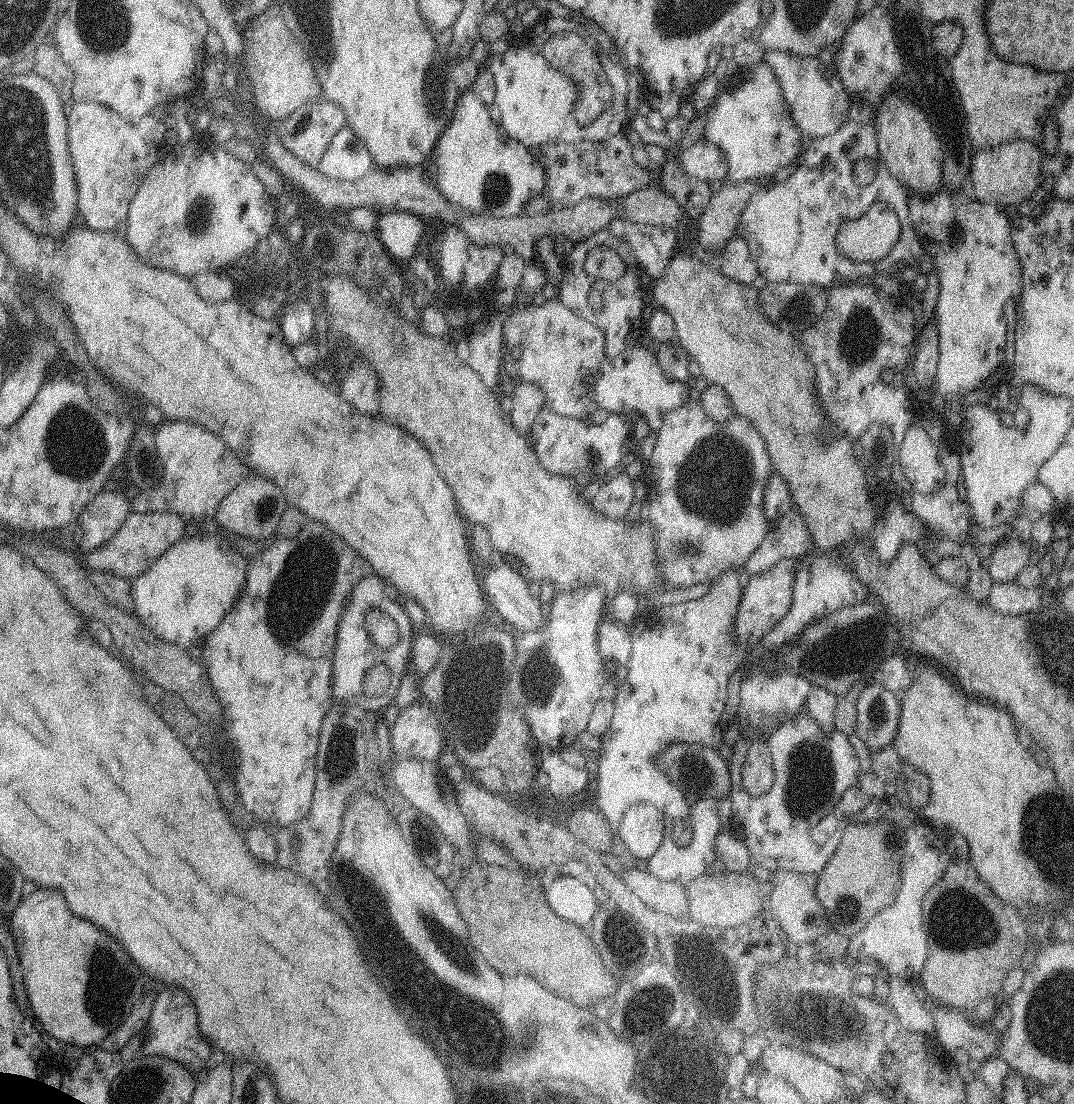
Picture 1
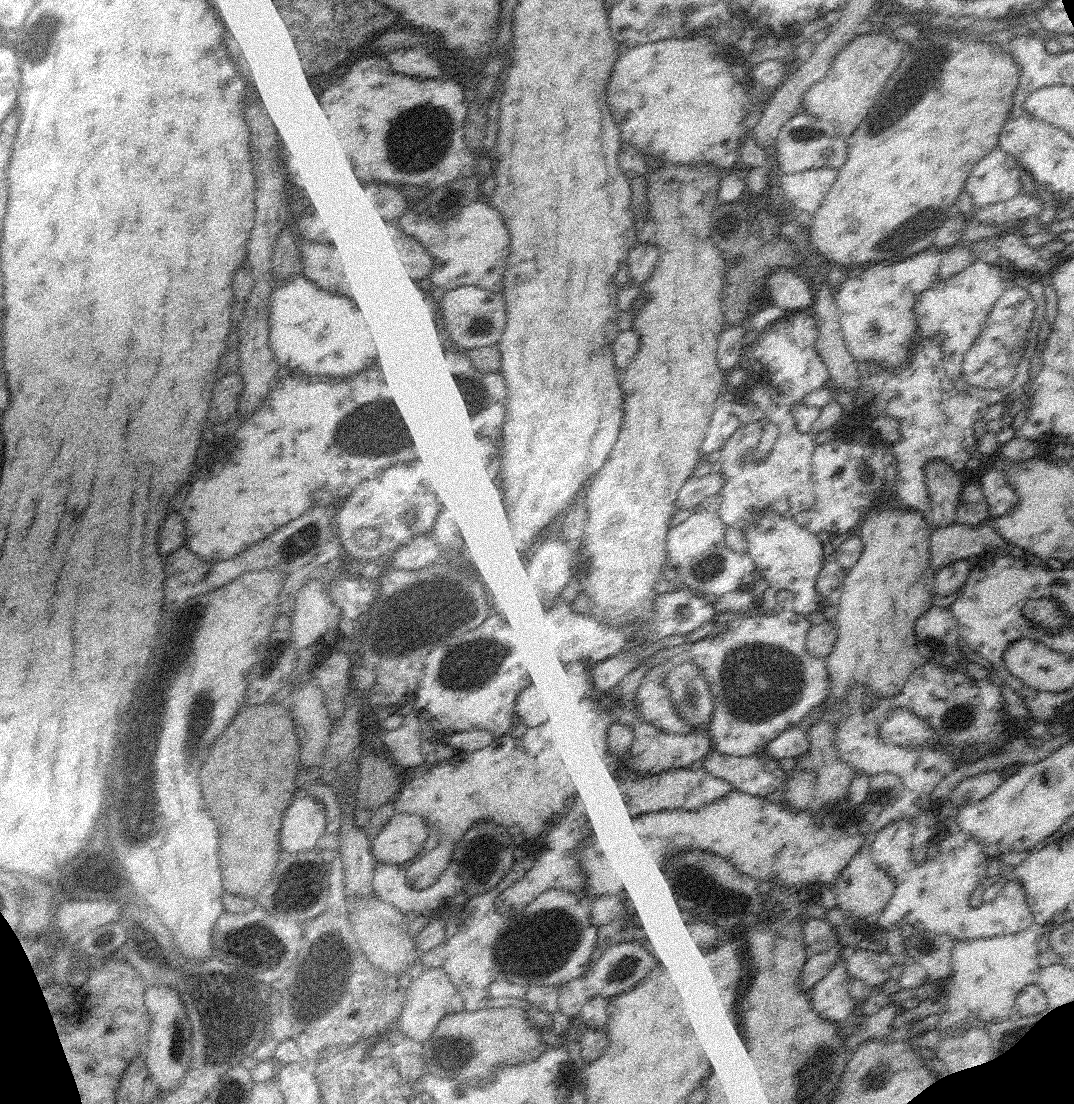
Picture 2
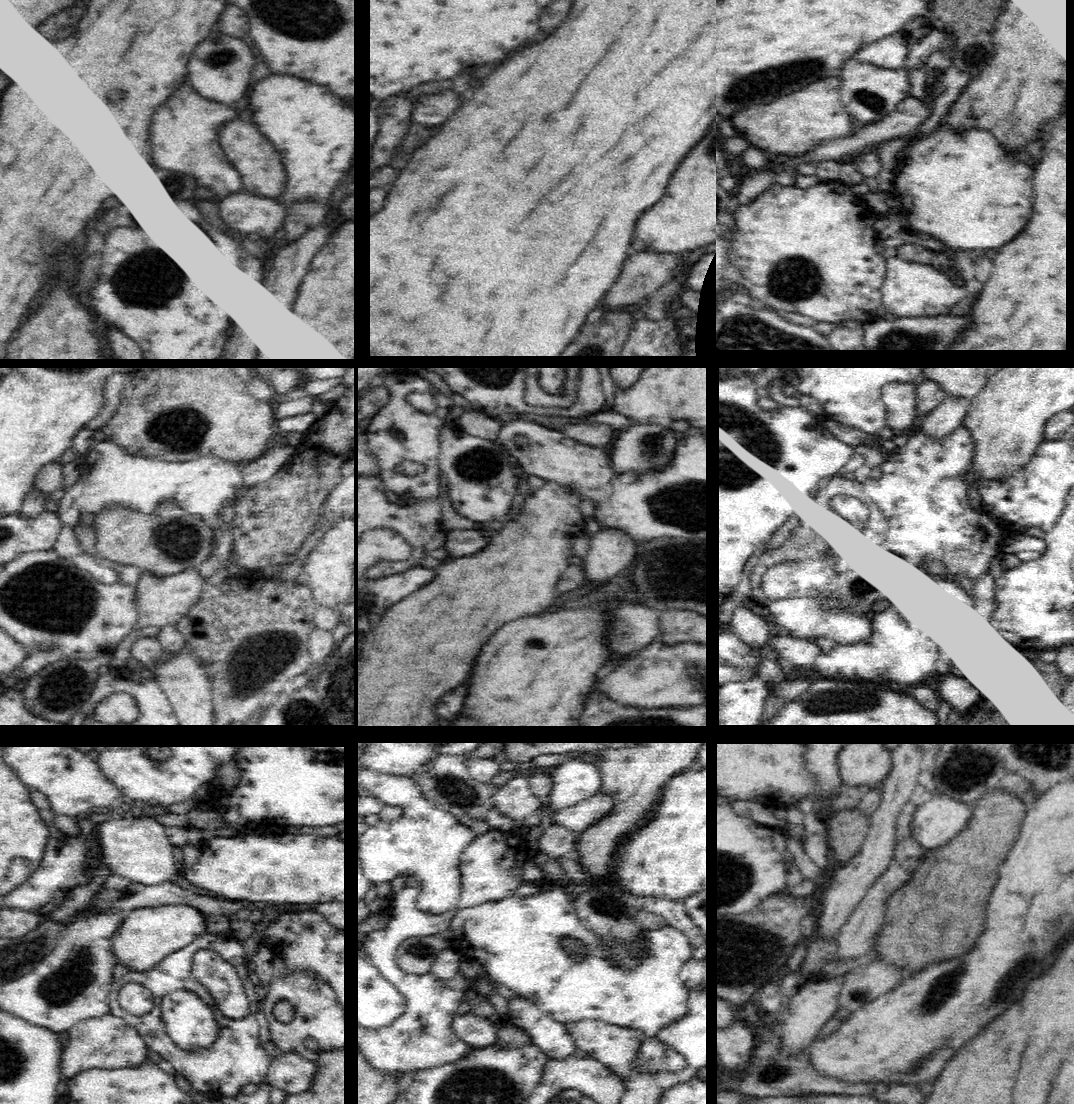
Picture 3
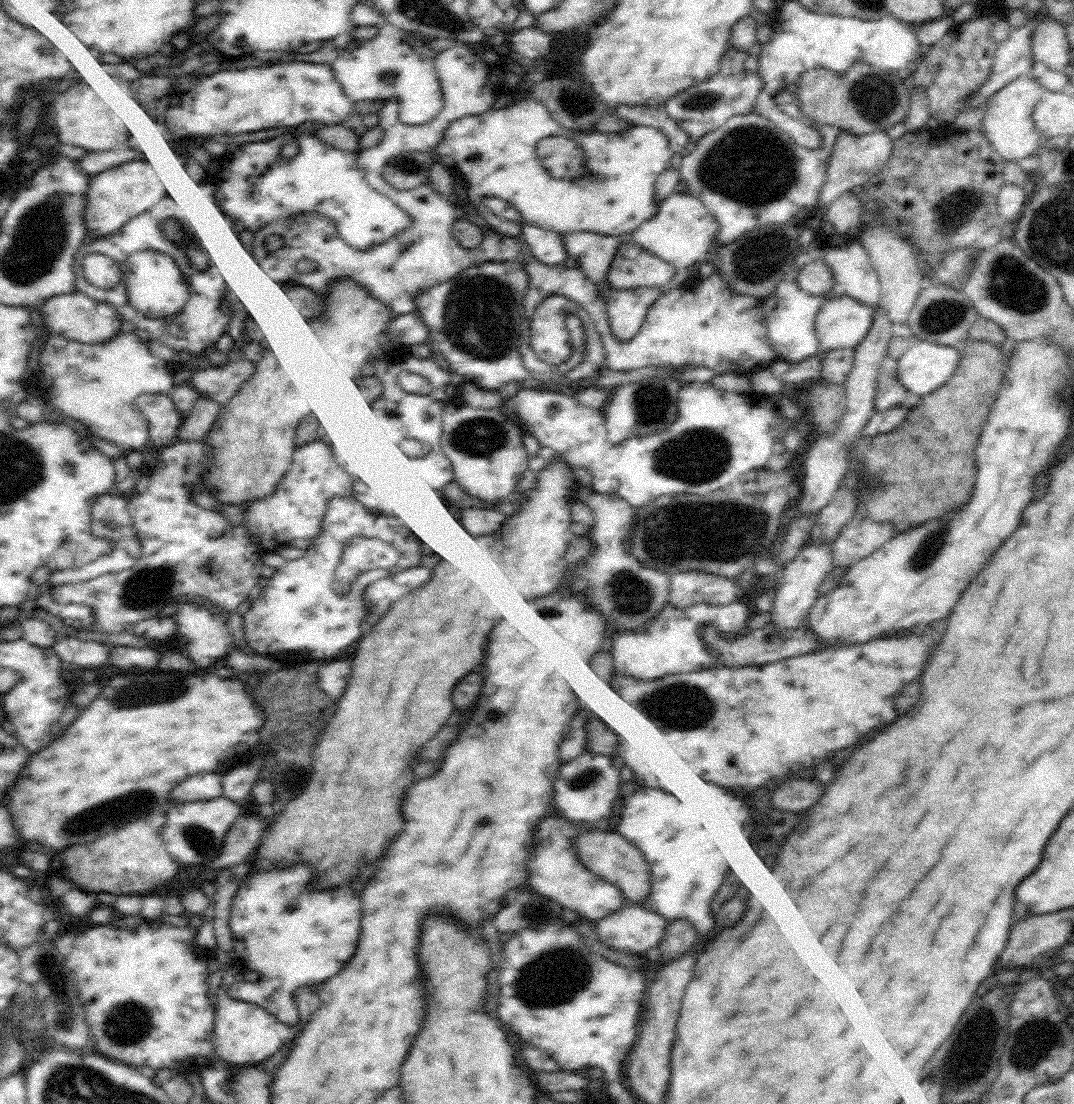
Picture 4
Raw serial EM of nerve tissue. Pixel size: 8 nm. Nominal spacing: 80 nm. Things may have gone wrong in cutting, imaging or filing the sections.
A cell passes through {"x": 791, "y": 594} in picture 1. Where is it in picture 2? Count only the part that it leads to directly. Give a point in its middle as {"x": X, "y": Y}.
{"x": 628, "y": 795}

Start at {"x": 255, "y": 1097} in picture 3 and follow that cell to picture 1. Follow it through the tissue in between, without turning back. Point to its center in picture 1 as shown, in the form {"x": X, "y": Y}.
{"x": 736, "y": 263}

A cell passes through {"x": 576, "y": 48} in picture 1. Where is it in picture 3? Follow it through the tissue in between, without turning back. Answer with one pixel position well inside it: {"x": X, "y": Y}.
{"x": 932, "y": 528}

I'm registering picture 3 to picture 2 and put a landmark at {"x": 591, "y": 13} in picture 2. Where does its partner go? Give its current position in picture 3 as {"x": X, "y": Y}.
{"x": 1004, "y": 294}

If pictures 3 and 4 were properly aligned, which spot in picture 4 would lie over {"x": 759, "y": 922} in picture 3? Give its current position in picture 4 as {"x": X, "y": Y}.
{"x": 743, "y": 492}

